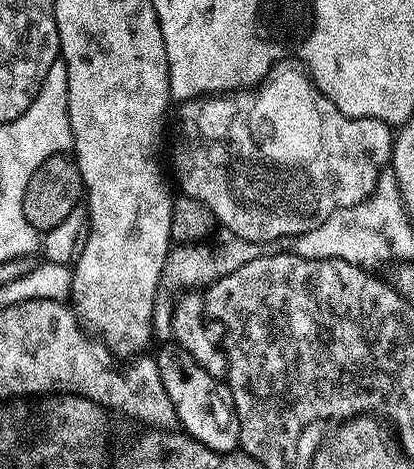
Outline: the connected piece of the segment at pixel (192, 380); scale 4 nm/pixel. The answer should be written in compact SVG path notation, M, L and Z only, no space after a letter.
M166 341L161 346L158 353L156 352L160 378L172 399L172 405L175 406L181 430L200 441L200 445L213 451L225 453L239 450L240 425L229 386L223 380L212 377L204 369L200 369L192 353L185 351L180 344Z

